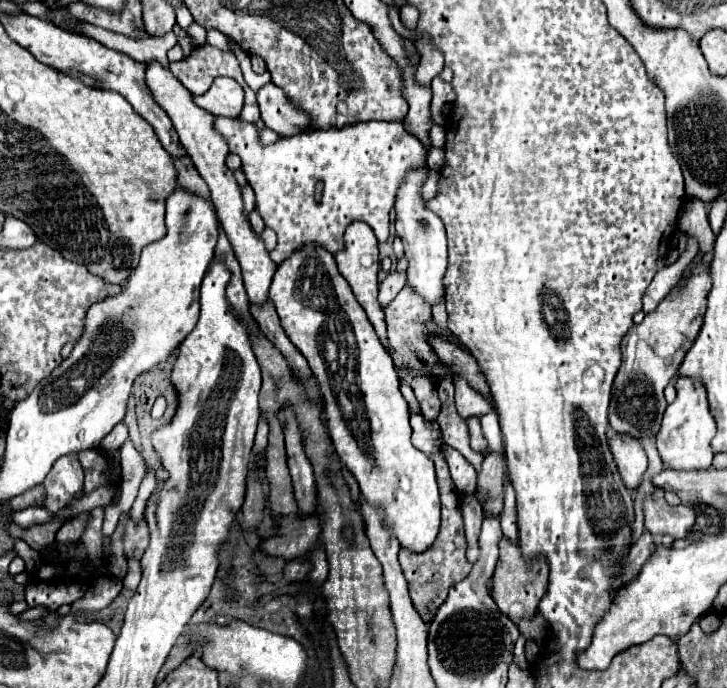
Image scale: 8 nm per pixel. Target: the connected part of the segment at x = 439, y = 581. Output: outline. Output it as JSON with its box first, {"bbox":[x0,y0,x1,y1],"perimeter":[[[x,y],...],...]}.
{"bbox":[400,454,472,622],"perimeter":[[[432,454],[430,458],[436,464],[436,476],[438,476],[440,498],[442,498],[440,534],[436,538],[436,544],[432,544],[432,548],[428,548],[422,554],[400,550],[400,566],[402,566],[402,572],[408,580],[410,598],[412,598],[414,608],[420,612],[424,622],[428,622],[428,616],[432,612],[436,612],[436,608],[446,600],[450,586],[464,580],[472,568],[472,564],[466,560],[466,538],[464,538],[464,524],[462,524],[462,514],[460,514],[460,498],[456,494],[456,488],[454,488],[450,474],[448,474],[446,460],[442,454]]]}

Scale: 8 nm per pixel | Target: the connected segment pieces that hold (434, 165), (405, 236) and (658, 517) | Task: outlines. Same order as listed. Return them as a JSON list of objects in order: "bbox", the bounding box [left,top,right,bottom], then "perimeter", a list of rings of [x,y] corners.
[{"bbox":[427,147,445,171],"perimeter":[[[431,147],[427,155],[427,166],[436,171],[440,171],[445,164],[445,152],[444,149]]]},{"bbox":[394,168,448,306],"perimeter":[[[420,168],[406,176],[404,184],[398,190],[394,208],[396,208],[396,234],[400,236],[404,244],[404,254],[408,258],[408,270],[406,270],[408,286],[414,288],[414,292],[418,292],[430,306],[436,306],[444,298],[442,278],[446,272],[448,256],[446,256],[446,232],[442,220],[424,206],[424,200],[420,196],[420,186],[422,180],[426,178],[426,172],[428,168]]]},{"bbox":[644,490,698,538],"perimeter":[[[656,490],[656,494],[646,498],[644,502],[644,526],[656,538],[690,536],[694,532],[696,516],[698,516],[698,506],[692,504],[670,506],[664,500],[662,490]]]}]

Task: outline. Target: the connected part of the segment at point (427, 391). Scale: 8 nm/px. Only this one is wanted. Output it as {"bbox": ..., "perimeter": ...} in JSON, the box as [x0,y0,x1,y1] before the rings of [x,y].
{"bbox":[398,368,440,422],"perimeter":[[[398,368],[398,378],[400,382],[408,384],[420,406],[422,406],[422,416],[428,420],[428,422],[436,422],[438,414],[440,414],[440,398],[438,398],[438,392],[436,392],[436,384],[430,376],[422,374],[422,372],[412,372],[410,368]]]}

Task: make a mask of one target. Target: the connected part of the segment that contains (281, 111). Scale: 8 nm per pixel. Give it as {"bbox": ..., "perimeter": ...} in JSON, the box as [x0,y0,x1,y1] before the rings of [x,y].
{"bbox":[258,82,308,136],"perimeter":[[[272,82],[258,90],[258,104],[264,124],[280,136],[294,136],[308,128],[308,116],[294,108],[286,94]]]}

